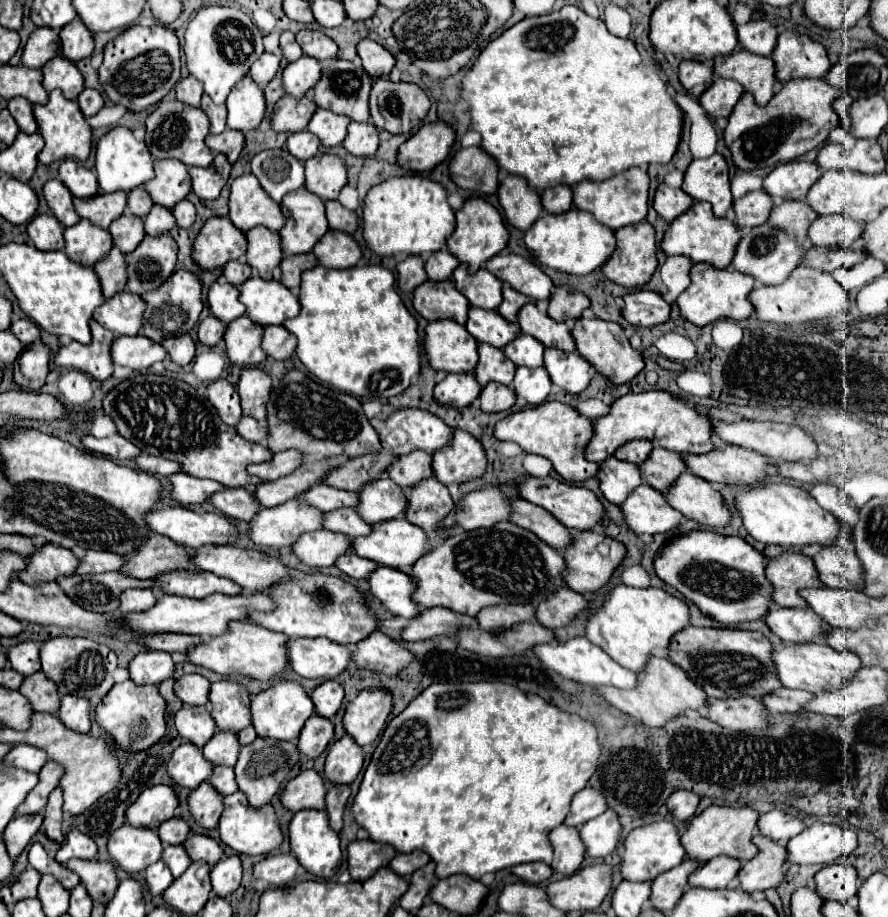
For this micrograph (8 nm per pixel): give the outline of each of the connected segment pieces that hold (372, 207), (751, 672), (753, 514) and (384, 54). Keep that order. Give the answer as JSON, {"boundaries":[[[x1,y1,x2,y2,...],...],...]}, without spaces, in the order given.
{"boundaries":[[[418,174,388,178,370,188,364,198,362,224,366,246,378,256,396,256,400,252,426,256,438,252,456,226,454,210,446,202,446,190,438,182]],[[688,626,672,638,668,650,670,660,684,668,710,698,764,698,782,688,772,660,772,648,772,642,762,632]],[[768,482,758,484,750,490,744,490,736,498,738,510,742,514,742,522,748,530,748,534,764,544,776,544,776,546,808,546,808,544,820,544,820,546,832,546,838,542,840,534,848,536,850,526,844,526,840,530,840,522,824,510,808,490,792,484,780,484,780,482]],[[362,40,358,44,358,56,362,58,364,70,372,78,386,76,392,70,394,62,396,62,394,56,384,46,380,46,378,42,372,42,372,40]]]}

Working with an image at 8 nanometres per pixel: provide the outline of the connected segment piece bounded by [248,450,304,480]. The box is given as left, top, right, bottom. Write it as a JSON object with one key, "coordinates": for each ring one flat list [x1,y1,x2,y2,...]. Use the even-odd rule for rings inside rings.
{"coordinates":[[284,450,284,452,274,454,274,458,270,462,248,466,248,474,258,476,262,480,274,480,274,478,280,478,280,476,296,470,302,464,302,458,304,458,304,454,298,450]]}

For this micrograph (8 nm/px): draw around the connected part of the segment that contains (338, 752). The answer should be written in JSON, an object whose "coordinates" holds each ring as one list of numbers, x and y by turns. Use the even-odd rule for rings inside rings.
{"coordinates":[[342,736,328,750,324,776,332,784,350,784,356,780,358,772,362,770,362,764,364,764,362,748,350,736]]}

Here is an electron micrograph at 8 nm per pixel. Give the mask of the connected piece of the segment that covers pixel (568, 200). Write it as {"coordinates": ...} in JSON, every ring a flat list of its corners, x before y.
{"coordinates":[[554,186,552,190,542,190,540,202,548,214,564,214,572,208,572,190,568,186]]}

